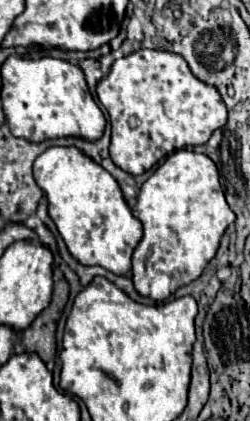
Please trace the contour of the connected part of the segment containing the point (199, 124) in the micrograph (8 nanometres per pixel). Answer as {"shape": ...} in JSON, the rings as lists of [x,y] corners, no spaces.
{"shape":[[[138,50],[118,58],[112,64],[108,76],[104,76],[98,82],[96,94],[102,106],[110,114],[110,124],[112,124],[110,158],[118,168],[126,170],[128,174],[144,174],[158,160],[162,160],[166,154],[174,150],[206,144],[212,132],[222,128],[228,120],[228,110],[218,88],[198,80],[190,72],[186,60],[180,54],[164,52],[164,50]]]}

